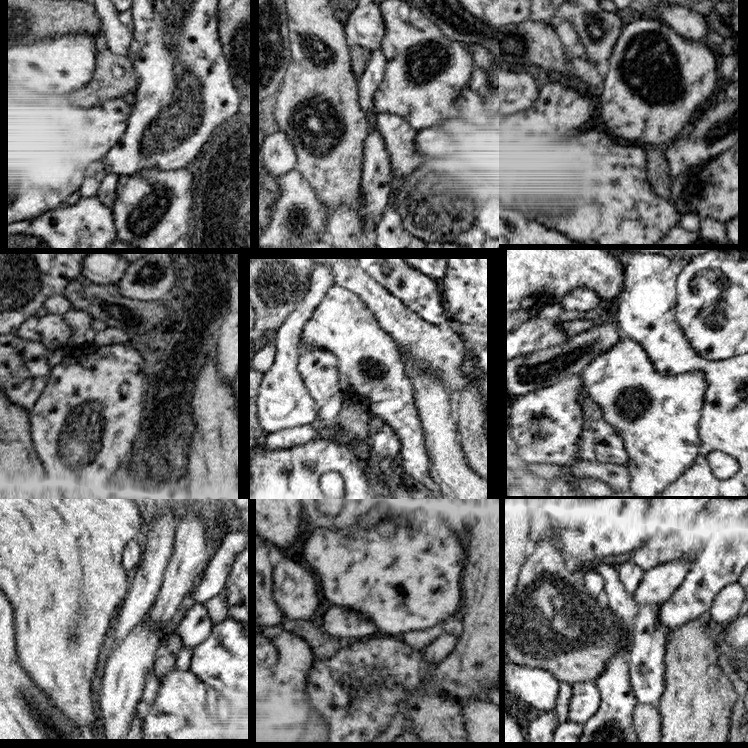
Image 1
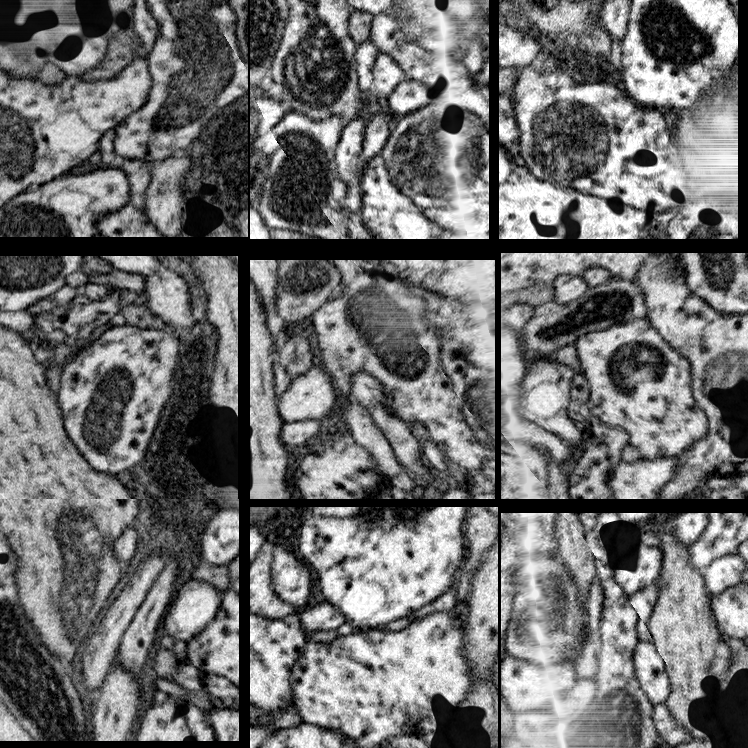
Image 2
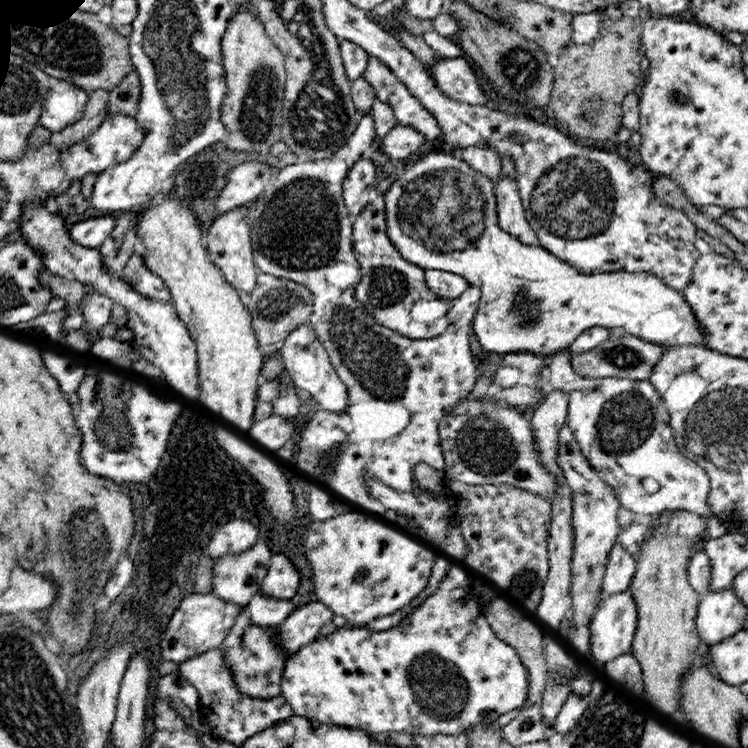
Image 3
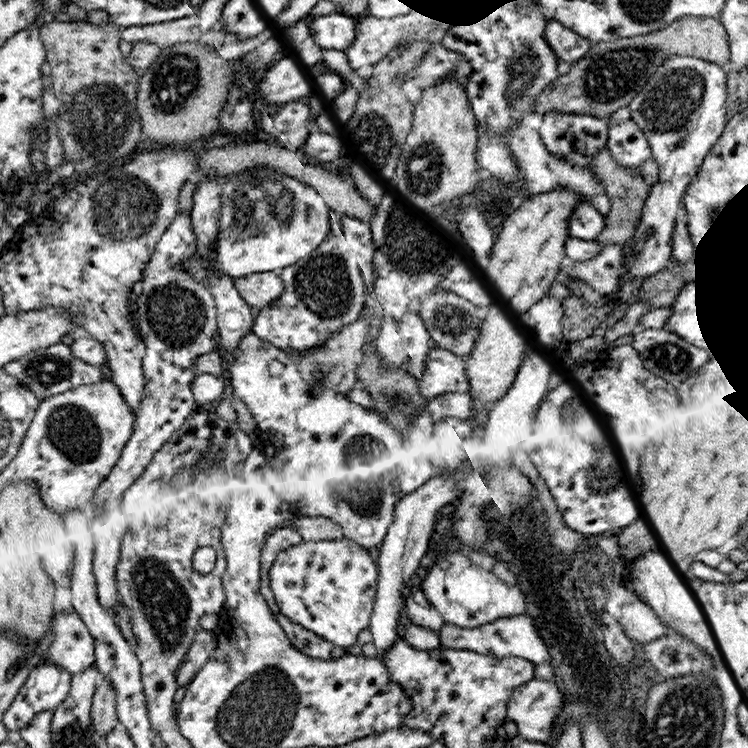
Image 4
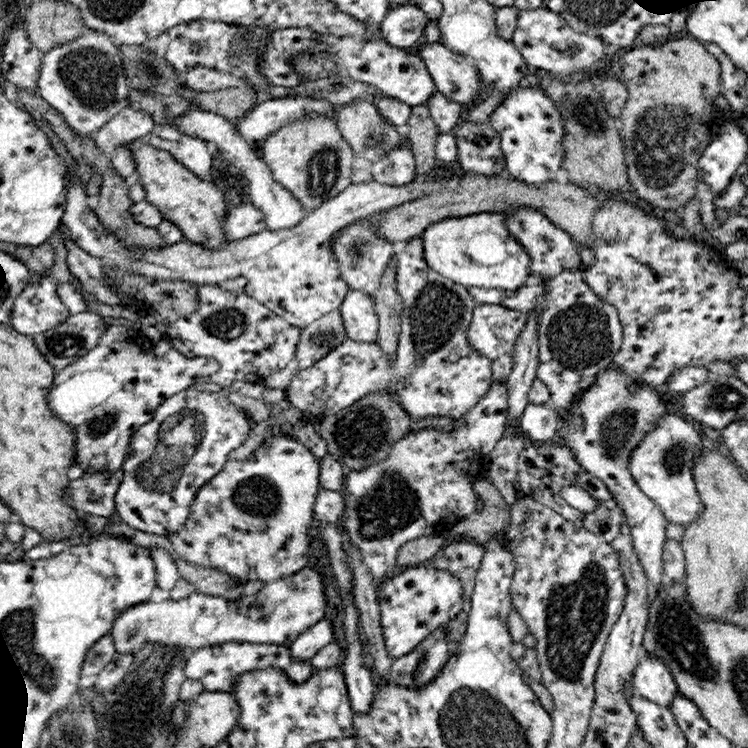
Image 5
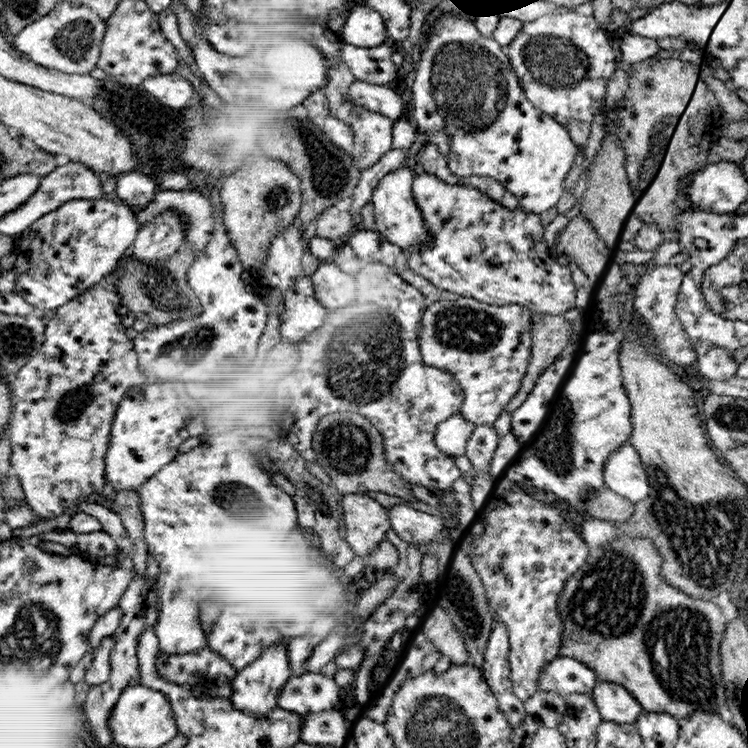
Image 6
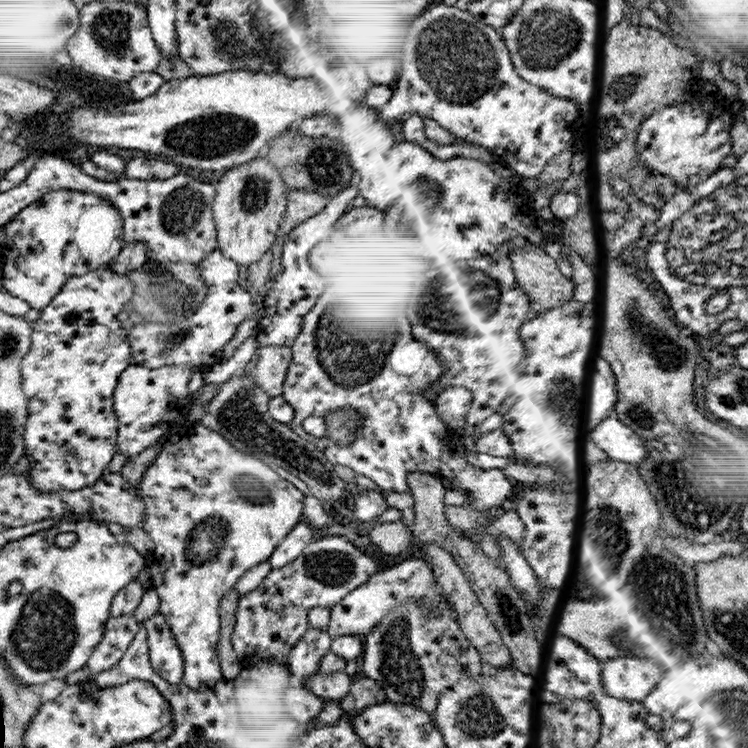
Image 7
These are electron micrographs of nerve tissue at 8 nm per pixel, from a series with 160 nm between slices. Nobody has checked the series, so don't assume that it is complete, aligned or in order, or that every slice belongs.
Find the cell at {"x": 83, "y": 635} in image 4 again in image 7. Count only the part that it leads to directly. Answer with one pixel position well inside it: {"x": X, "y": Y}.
{"x": 631, "y": 680}

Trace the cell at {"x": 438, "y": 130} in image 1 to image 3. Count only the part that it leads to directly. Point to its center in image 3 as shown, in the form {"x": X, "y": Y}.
{"x": 402, "y": 143}

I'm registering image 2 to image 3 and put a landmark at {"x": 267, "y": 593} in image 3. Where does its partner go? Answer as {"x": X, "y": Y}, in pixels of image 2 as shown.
{"x": 272, "y": 593}

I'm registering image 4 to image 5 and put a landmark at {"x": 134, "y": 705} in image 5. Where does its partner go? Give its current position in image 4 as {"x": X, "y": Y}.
{"x": 602, "y": 688}

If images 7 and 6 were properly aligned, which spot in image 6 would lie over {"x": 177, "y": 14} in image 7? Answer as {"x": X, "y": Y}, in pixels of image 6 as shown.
{"x": 198, "y": 26}

